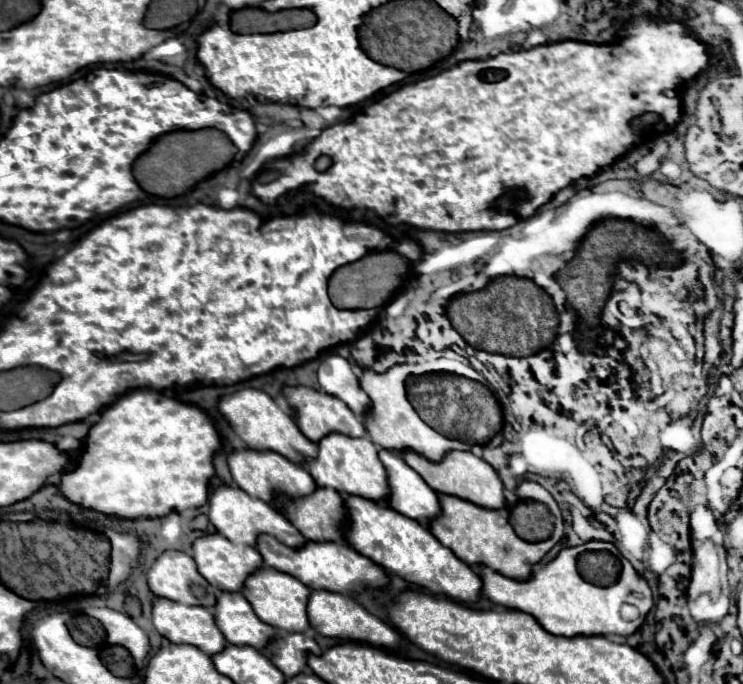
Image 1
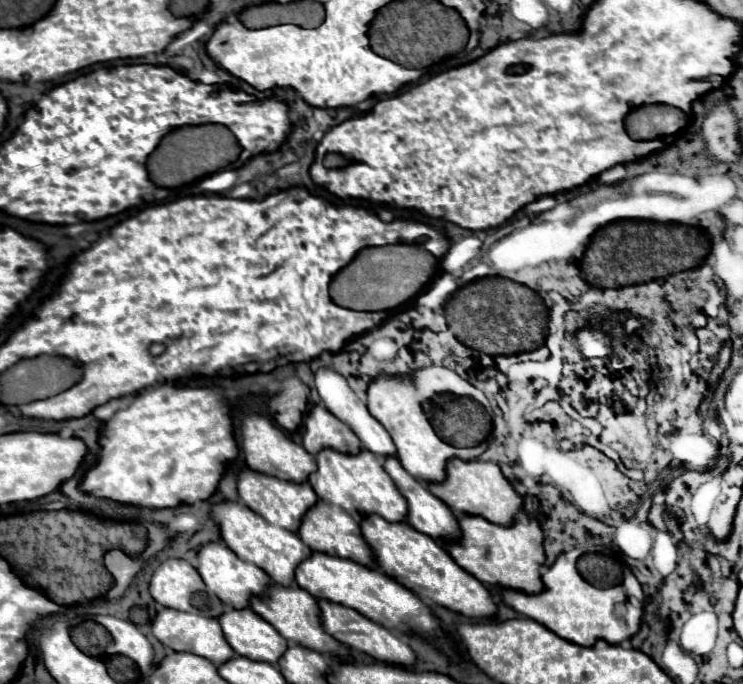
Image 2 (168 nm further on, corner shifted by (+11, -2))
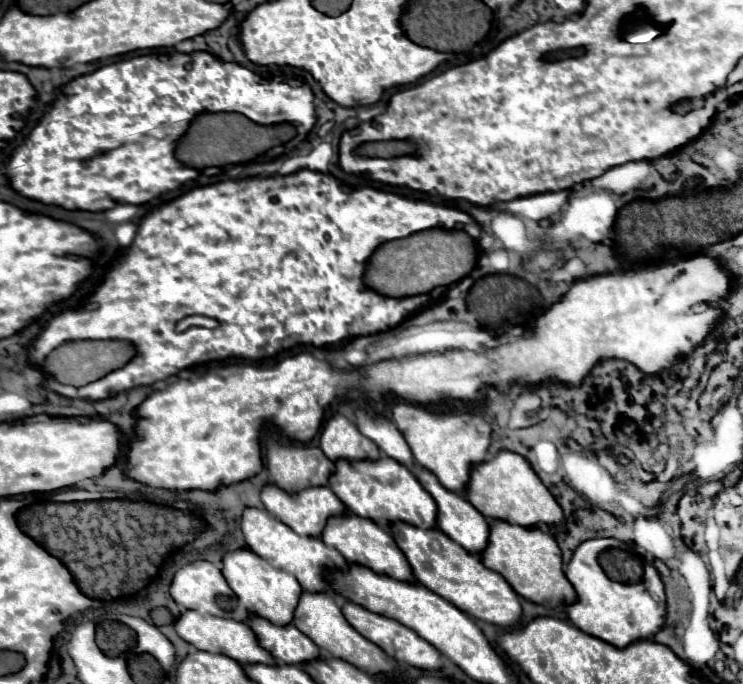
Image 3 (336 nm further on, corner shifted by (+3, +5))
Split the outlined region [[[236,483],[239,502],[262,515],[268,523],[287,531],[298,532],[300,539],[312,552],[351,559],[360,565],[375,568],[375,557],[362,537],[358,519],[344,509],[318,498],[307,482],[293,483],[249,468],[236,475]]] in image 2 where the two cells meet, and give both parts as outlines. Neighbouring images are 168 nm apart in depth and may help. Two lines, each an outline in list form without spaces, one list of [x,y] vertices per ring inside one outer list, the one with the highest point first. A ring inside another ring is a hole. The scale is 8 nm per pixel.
[[[250,468],[240,471],[236,475],[236,483],[238,483],[239,502],[258,515],[262,515],[268,523],[282,527],[287,531],[297,532],[304,513],[318,501],[318,495],[307,482],[293,483],[278,479],[273,475],[253,471]]]
[[[318,498],[316,504],[304,513],[297,532],[300,539],[310,547],[312,552],[327,553],[327,555],[351,559],[355,563],[360,563],[360,565],[375,568],[375,557],[369,545],[364,541],[364,537],[362,537],[358,519],[353,518],[344,509],[324,501],[324,499]]]

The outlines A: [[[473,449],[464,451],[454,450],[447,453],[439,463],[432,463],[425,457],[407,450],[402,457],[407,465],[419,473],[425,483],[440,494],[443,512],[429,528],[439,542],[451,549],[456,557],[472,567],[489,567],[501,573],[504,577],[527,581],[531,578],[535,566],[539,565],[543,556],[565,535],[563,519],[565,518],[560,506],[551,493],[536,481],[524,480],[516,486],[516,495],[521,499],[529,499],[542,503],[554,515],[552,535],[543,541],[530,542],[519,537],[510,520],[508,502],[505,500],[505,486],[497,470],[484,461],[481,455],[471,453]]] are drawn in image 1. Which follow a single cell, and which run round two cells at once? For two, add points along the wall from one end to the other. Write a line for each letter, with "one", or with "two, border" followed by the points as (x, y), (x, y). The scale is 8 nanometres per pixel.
A: two, border (440, 494), (458, 496), (485, 508), (508, 509)

